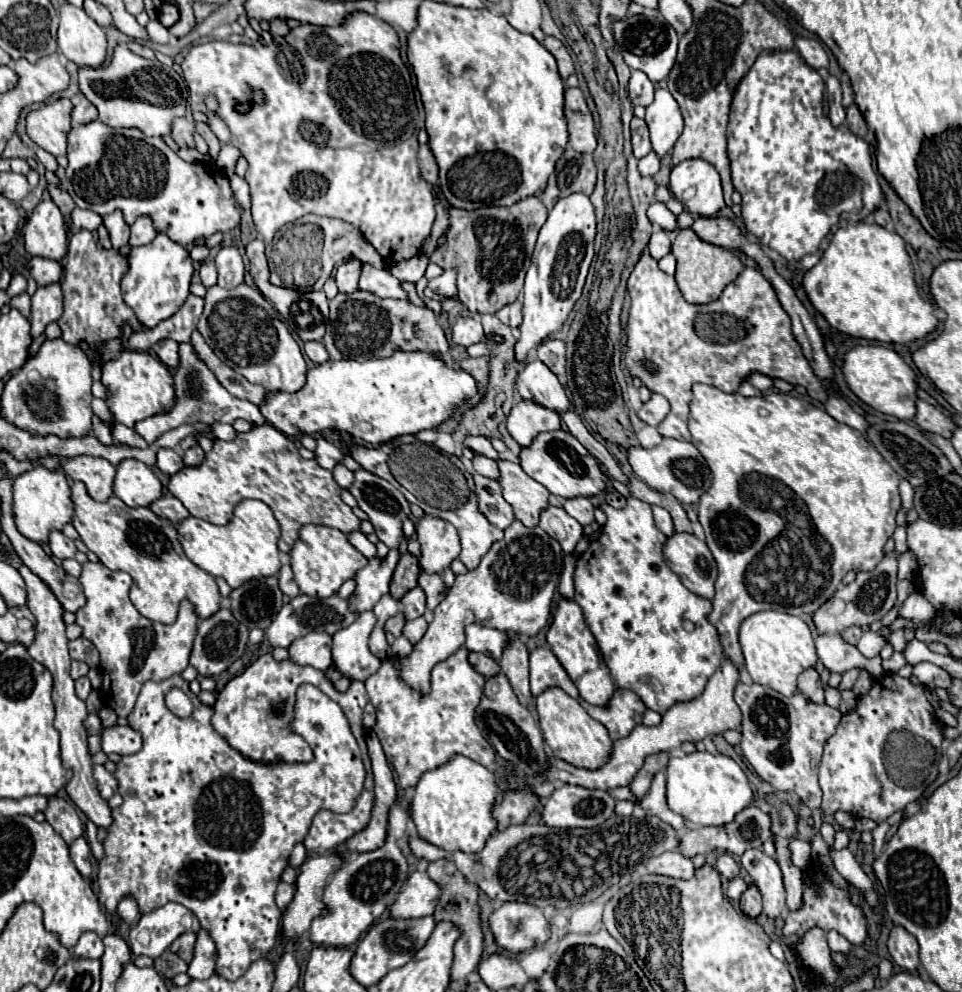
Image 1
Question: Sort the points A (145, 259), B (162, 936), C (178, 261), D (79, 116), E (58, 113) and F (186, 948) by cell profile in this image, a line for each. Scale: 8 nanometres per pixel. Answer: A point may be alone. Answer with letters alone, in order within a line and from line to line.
A C
B
D
E
F

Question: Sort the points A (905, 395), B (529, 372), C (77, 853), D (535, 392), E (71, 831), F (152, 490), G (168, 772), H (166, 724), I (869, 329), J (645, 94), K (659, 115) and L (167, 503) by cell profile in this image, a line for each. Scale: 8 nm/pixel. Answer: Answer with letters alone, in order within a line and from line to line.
A
B D
C
E
F
G H
I
J
K
L

